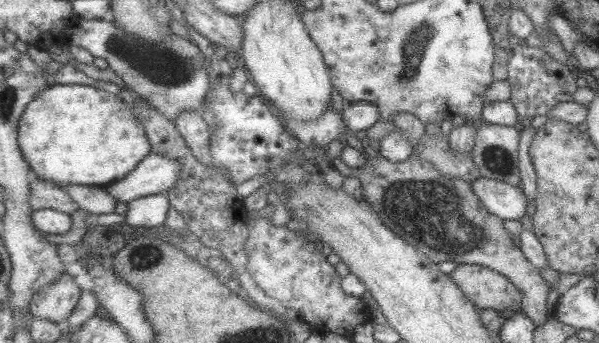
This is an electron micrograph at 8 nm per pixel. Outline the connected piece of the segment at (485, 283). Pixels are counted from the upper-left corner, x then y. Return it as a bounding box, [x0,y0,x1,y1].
[450,264,522,309]

